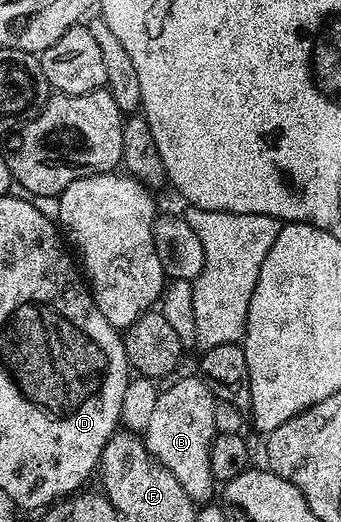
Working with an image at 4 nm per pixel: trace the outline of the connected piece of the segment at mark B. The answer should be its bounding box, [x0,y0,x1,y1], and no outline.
[143,377,218,503]

